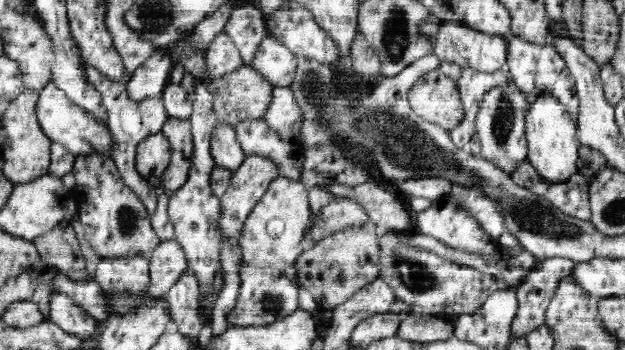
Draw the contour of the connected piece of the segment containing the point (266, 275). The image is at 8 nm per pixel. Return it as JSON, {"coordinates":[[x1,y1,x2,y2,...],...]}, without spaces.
{"coordinates":[[242,264,239,268,240,290,238,298,227,314,231,326,256,327,278,322,300,308,298,305,298,286,286,279,280,271,270,268,256,268]]}

